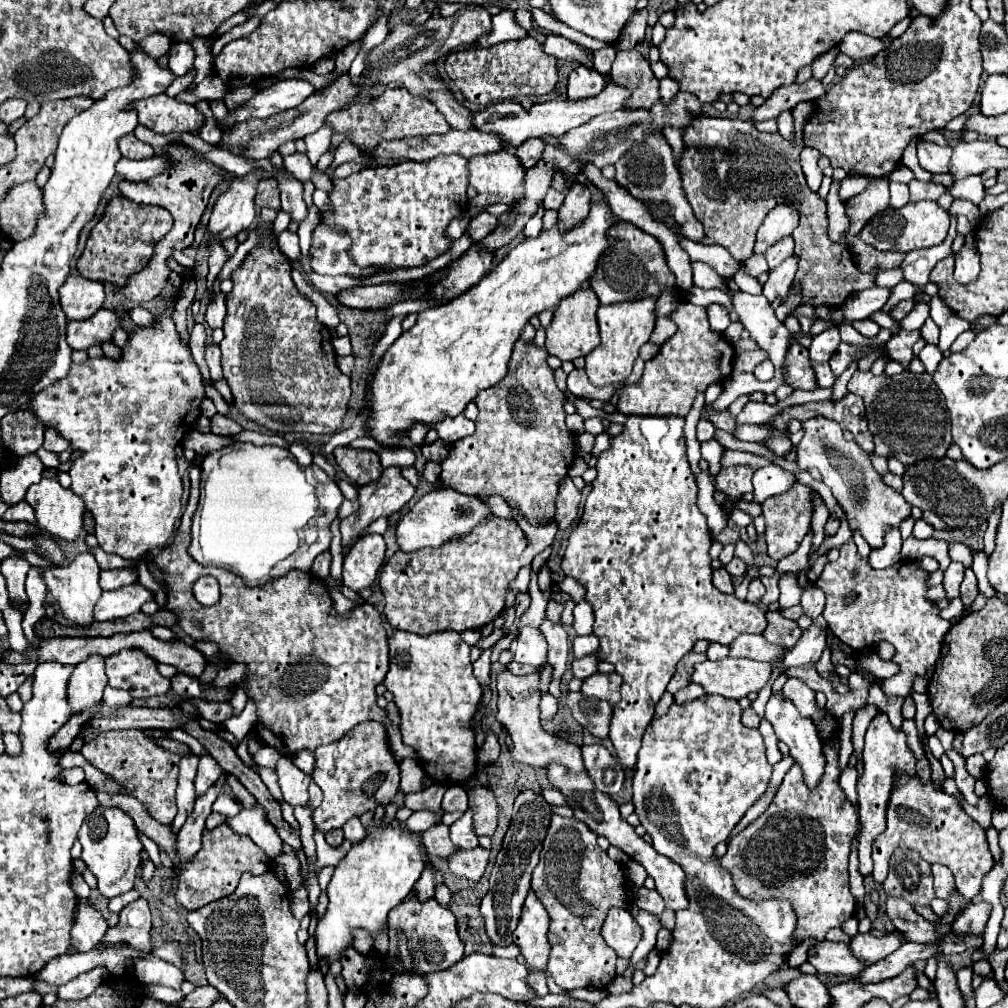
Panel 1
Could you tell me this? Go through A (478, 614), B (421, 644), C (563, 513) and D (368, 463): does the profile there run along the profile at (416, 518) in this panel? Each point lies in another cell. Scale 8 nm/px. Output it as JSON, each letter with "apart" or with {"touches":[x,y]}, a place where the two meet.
{"A":{"touches":[449,539]},"B":"apart","C":"apart","D":"apart"}

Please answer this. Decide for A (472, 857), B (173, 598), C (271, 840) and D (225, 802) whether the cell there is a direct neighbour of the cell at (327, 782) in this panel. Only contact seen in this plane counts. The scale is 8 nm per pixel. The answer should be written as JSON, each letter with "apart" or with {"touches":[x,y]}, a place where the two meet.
{"A":"apart","B":{"touches":[357,725]},"C":"apart","D":"apart"}

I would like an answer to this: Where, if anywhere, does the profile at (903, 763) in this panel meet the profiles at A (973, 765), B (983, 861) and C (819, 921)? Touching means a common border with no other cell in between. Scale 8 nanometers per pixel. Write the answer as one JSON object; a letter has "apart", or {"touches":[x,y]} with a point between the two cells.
{"A":"apart","B":{"touches":[885,816]},"C":{"touches":[858,823]}}

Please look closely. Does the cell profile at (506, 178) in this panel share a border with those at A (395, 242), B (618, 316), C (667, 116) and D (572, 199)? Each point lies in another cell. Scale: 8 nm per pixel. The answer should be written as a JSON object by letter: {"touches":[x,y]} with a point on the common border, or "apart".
{"A":{"touches":[467,173]},"B":"apart","C":{"touches":[525,189]},"D":"apart"}

